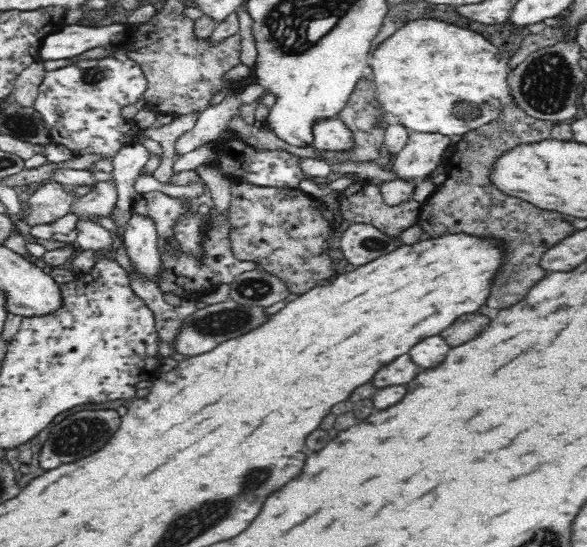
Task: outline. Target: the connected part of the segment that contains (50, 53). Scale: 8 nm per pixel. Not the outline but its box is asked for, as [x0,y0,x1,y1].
[39,24,125,60]

